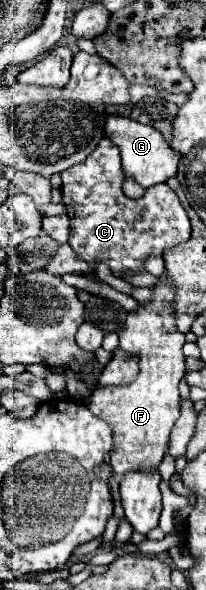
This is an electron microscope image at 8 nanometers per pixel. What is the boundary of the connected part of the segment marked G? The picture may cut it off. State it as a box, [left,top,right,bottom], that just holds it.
[105,116,181,190]

